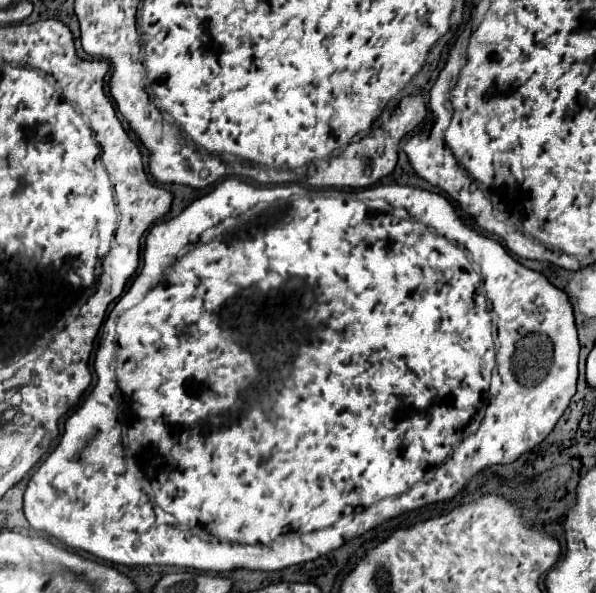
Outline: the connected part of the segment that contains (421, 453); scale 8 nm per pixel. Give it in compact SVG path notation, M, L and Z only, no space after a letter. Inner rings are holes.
M232 177L232 179L224 179L224 181L222 181L222 183L220 183L220 185L218 185L218 187L216 187L216 189L214 189L214 191L210 191L210 193L208 193L208 195L204 195L204 197L200 197L200 199L196 199L196 201L194 201L194 203L190 203L190 205L188 205L188 207L186 207L186 209L184 209L184 211L182 211L182 213L180 213L180 215L178 215L178 217L174 217L174 219L168 219L168 221L164 221L164 223L156 223L156 225L154 225L154 227L152 227L152 229L150 229L150 231L148 231L148 237L146 237L146 251L144 251L144 263L142 263L142 269L140 269L140 275L136 275L136 279L134 279L134 283L132 283L132 287L130 287L130 289L128 289L128 293L126 293L126 295L124 295L124 297L122 297L122 299L120 299L120 301L118 301L118 303L116 303L116 307L114 307L114 309L112 309L112 311L110 311L110 315L108 315L108 319L106 319L106 323L104 323L104 327L102 327L102 339L100 339L100 345L98 345L98 351L96 351L96 361L94 361L94 369L96 369L96 377L98 377L98 381L96 381L96 385L94 385L94 389L92 389L92 391L90 391L90 395L88 395L88 397L86 397L86 399L84 399L84 401L82 401L82 407L78 407L78 409L76 409L76 411L74 411L74 413L72 413L72 415L70 415L70 417L68 417L68 419L66 419L66 423L64 423L64 435L62 435L62 439L60 439L60 443L58 443L58 447L56 447L56 449L54 449L54 451L52 451L52 453L50 453L50 455L48 455L48 457L46 457L46 461L44 461L44 463L42 463L42 465L40 465L40 467L38 467L38 471L36 471L36 473L34 473L34 475L32 475L32 477L30 477L30 481L28 481L28 487L26 487L26 491L24 491L24 515L26 515L26 513L28 513L28 523L30 523L30 527L32 527L32 529L36 529L36 531L44 531L44 533L50 533L50 535L52 535L52 537L56 537L56 539L60 539L60 541L62 541L62 543L64 543L64 545L68 545L68 547L72 547L72 549L82 549L82 551L88 551L88 553L92 553L92 555L96 555L96 557L100 557L100 559L106 559L106 561L110 561L110 563L118 563L118 565L176 565L176 567L186 567L186 569L189 569L189 570L196 570L196 571L198 571L198 572L206 572L206 573L211 573L211 572L212 572L212 574L221 574L221 573L225 573L225 572L228 572L228 571L232 571L232 569L238 569L238 567L244 567L244 569L256 569L256 571L278 571L278 569L284 569L284 567L290 567L290 565L298 565L298 563L306 563L306 561L312 561L312 559L316 559L316 557L320 557L320 555L324 555L324 553L328 553L328 551L332 551L332 549L338 549L338 547L340 547L340 545L342 545L342 543L344 543L344 541L346 541L346 539L350 539L350 537L358 537L358 535L362 535L362 533L366 533L366 531L370 531L370 529L372 529L372 527L376 527L376 525L380 525L380 523L382 523L382 521L386 521L386 519L390 519L390 517L396 517L396 515L400 515L400 513L404 513L404 511L412 511L412 509L418 509L418 507L424 507L424 505L430 505L430 503L436 503L436 501L444 501L444 499L452 499L452 497L454 497L454 495L456 495L456 493L458 493L458 491L460 491L460 489L462 489L462 487L464 487L464 485L466 485L466 483L468 483L468 481L470 481L470 479L472 479L472 477L474 477L474 475L476 475L476 473L478 473L478 471L482 471L482 469L484 469L484 467L488 467L488 465L494 465L494 463L510 463L510 461L514 461L514 459L518 459L518 457L520 457L520 455L522 455L522 453L526 453L526 451L528 451L528 449L532 449L532 447L536 447L536 445L538 445L538 443L540 443L540 441L542 441L542 439L544 439L544 437L546 437L546 435L548 435L548 433L550 433L550 431L552 431L552 429L554 429L554 425L556 425L556 421L558 421L558 419L560 419L560 415L562 415L562 413L564 413L564 409L566 409L566 407L568 407L568 403L570 403L570 399L572 399L572 395L574 395L574 393L576 393L576 379L578 379L578 351L580 351L580 347L578 347L578 337L576 337L576 325L574 325L574 315L572 315L572 303L570 303L570 299L568 299L568 295L566 295L566 293L564 293L564 291L560 291L560 289L558 289L558 287L554 287L554 285L552 285L552 283L548 283L548 279L546 279L546 277L544 277L544 275L540 275L540 273L538 273L538 271L532 271L532 269L528 269L528 267L524 267L524 265L522 265L522 263L518 263L518 260L517 260L517 259L515 259L515 258L514 258L514 257L513 257L513 256L512 256L512 255L511 255L511 254L510 254L510 253L509 253L509 252L508 252L508 251L507 251L507 250L506 250L506 249L505 249L505 247L504 247L504 246L502 246L502 245L501 245L501 243L500 243L500 242L498 242L498 241L496 241L496 239L490 239L490 237L484 237L484 235L480 235L480 233L476 233L476 231L474 231L474 229L472 229L472 227L470 227L470 225L468 225L468 223L464 223L464 221L462 221L462 217L460 217L460 215L458 215L458 213L456 213L456 209L454 209L454 207L452 207L452 205L450 205L450 201L448 201L448 199L446 199L446 197L444 197L444 195L440 195L440 193L434 193L434 191L424 191L424 189L418 189L418 187L402 187L402 185L378 185L378 187L368 187L368 189L362 189L362 191L360 191L360 190L357 190L357 191L356 191L356 192L355 192L355 191L348 191L348 194L347 194L347 195L346 195L346 197L322 197L322 194L318 194L318 195L321 195L321 196L320 196L320 197L316 197L316 195L315 195L315 194L312 194L312 196L310 196L310 197L302 197L302 195L308 195L308 189L304 189L304 187L302 187L302 185L278 185L278 187L254 187L254 185L250 185L250 183L246 183L246 181L240 181L240 179L234 179L234 177ZM294 193L296 193L296 195L300 195L300 197L302 197L302 199L296 199L296 201L288 201L288 197L292 197L292 195L294 195ZM360 199L384 199L384 201L386 201L386 203L390 203L390 205L392 205L392 207L402 207L402 209L406 209L406 211L408 211L408 213L410 213L410 217L414 217L414 221L406 221L406 219L396 219L396 217L392 217L392 215L390 215L390 213L372 213L372 211L368 211L368 209L366 209L366 205L364 205L364 203L362 203L362 201L360 201ZM258 201L268 201L268 203L274 203L274 201L276 201L276 203L274 203L274 205L272 205L272 207L266 207L266 209L264 209L264 210L263 210L263 211L261 211L261 210L259 210L259 209L258 209L258 206L255 206L255 207L254 207L254 205L256 205L256 203L258 203ZM244 211L247 211L247 212L246 212L246 214L244 214L244 221L240 221L240 225L238 225L238 227L234 227L234 229L232 229L232 231L228 231L228 233L226 233L226 235L220 235L220 237L216 237L216 239L212 239L212 241L210 241L210 243L198 243L198 239L200 239L200 235L202 235L202 233L204 233L204 231L206 231L206 229L210 229L210 227L216 227L216 225L218 225L218 223L222 223L222 221L224 221L224 219L226 219L226 217L236 217L236 215L240 215L240 213L244 213ZM188 243L198 243L198 245L194 245L194 247L192 247L192 249L190 249L190 251L186 251L186 255L182 255L182 253L184 253L184 251L182 251L182 249L184 249L184 247L186 247L186 245L188 245ZM480 285L483 285L483 286L484 286L484 289L485 289L485 285L486 285L486 289L485 289L485 293L482 293L482 291L480 291ZM320 289L322 289L322 291L324 291L324 293L326 293L326 301L320 301L320 303L318 303L318 301L316 301L316 293L318 293L318 291L320 291ZM492 319L498 319L498 323L496 323L496 325L498 325L498 339L500 339L500 349L497 349L497 348L496 348L496 347L495 347L495 345L494 345L494 343L492 343L492 321L491 321L491 320L492 320ZM496 370L497 370L497 371L498 371L498 373L500 373L500 377L501 377L501 378L502 378L502 379L503 379L503 382L504 382L504 383L505 383L505 386L506 386L506 385L508 385L508 387L505 387L505 386L503 386L503 390L496 390L496 395L495 395L495 396L490 396L490 395L489 395L489 389L490 389L490 381L491 381L491 377L492 377L492 373L493 373L493 372L494 372L494 371L496 371ZM422 399L440 399L440 403L426 403L426 409L424 409L424 411L420 411L420 409L418 409L418 405L422 405L422 403L420 403L420 401L422 401ZM483 405L485 405L485 407L486 407L486 415L484 415L484 419L482 419L482 423L480 423L480 427L478 427L478 431L476 431L476 433L474 433L474 434L467 434L467 433L465 433L465 432L464 432L464 430L465 430L465 428L466 428L466 425L468 425L468 424L469 424L469 423L470 423L470 422L471 422L471 420L472 420L472 419L473 419L473 418L474 418L474 417L475 417L475 415L476 415L476 414L477 414L477 412L478 412L478 409L480 409L480 407L482 407L482 406L483 406ZM121 412L122 412L122 413L124 413L124 421L126 421L126 425L128 425L128 449L130 449L130 451L136 451L136 455L134 455L134 459L136 459L136 461L138 461L138 463L140 463L140 469L142 469L142 471L144 471L144 475L146 475L146 477L148 477L148 481L150 481L150 487L152 487L152 491L154 491L154 499L156 499L156 503L158 503L158 505L160 505L160 509L164 509L164 511L166 511L166 513L170 513L170 515L174 515L174 517L176 517L176 519L178 519L178 521L180 521L180 523L182 523L182 525L188 525L188 527L190 527L190 529L192 529L192 530L190 530L190 531L186 531L186 529L180 529L180 527L156 527L156 523L154 523L154 521L156 521L156 517L154 517L154 509L152 509L152 505L150 505L150 499L148 499L148 495L146 495L146 493L144 493L144 491L142 491L142 485L138 485L138 479L134 479L134 477L130 477L130 475L128 475L128 473L126 473L126 457L125 457L125 451L124 451L124 448L125 448L125 446L124 446L124 444L122 444L122 436L121 436L121 426L120 426L120 422L119 422L119 417L120 417L120 414L121 414ZM370 455L376 455L376 461L372 461L372 459L370 459ZM382 499L386 499L386 509L376 509L376 503L380 503L380 501L382 501Z

